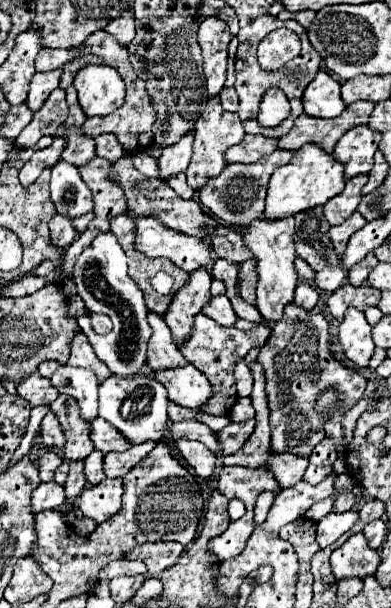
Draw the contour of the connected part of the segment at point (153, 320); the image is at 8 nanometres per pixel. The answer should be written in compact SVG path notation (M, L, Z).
M148 311L148 325L152 329L152 337L148 341L148 365L144 367L144 373L148 375L158 369L184 365L186 359L178 351L172 339L172 331L168 331L168 325L164 323L164 319L154 311Z

